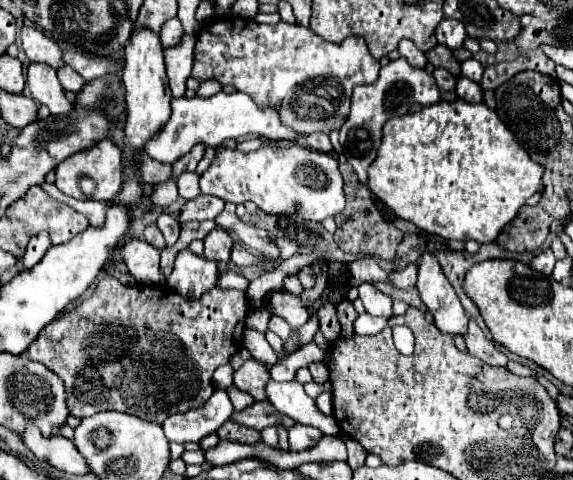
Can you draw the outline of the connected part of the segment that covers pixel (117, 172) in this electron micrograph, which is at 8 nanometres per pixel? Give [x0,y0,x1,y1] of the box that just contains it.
[55,140,123,200]

